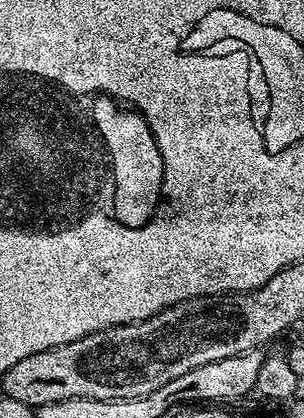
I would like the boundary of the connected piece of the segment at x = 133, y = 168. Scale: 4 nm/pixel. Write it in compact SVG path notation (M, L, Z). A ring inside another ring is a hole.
M115 100L99 102L94 112L102 133L107 134L112 158L115 158L115 182L119 182L119 190L115 190L115 206L119 206L119 218L127 218L127 222L143 222L147 210L151 210L151 202L155 202L155 186L159 186L161 152L155 137L138 111L123 107Z

